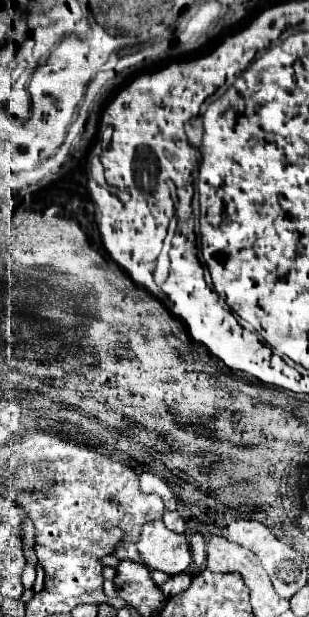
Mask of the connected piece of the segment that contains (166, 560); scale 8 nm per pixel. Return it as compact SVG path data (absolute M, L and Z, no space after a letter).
M149 521L143 525L137 551L149 569L169 575L183 573L191 563L189 541L185 535L169 531L163 521Z

